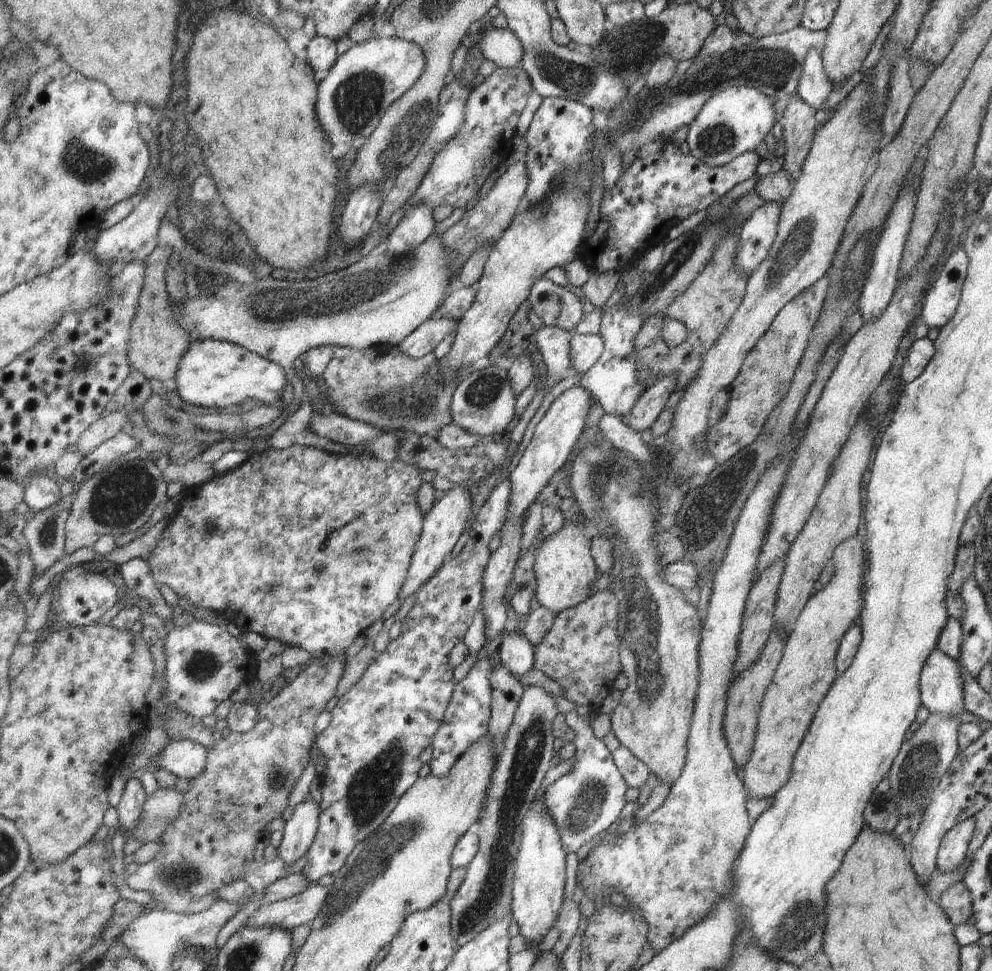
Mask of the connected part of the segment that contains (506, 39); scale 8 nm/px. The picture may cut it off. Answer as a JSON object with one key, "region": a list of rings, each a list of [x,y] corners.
{"region":[[[509,27],[489,28],[485,34],[479,34],[478,42],[483,56],[498,67],[515,68],[515,66],[521,66],[525,46]]]}

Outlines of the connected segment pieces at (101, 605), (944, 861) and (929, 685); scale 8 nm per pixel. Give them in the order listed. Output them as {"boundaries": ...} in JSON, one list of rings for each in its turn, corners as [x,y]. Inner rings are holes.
{"boundaries":[[[[84,564],[68,567],[63,573],[60,580],[57,580],[57,590],[59,596],[55,602],[51,617],[54,620],[63,620],[70,626],[87,626],[93,625],[99,618],[107,614],[117,604],[117,586],[112,580],[100,573],[94,573],[84,566]]],[[[971,817],[953,825],[953,828],[943,835],[936,852],[935,870],[951,872],[963,864],[973,828],[975,828],[975,820]]],[[[933,648],[931,654],[928,654],[923,666],[921,666],[918,679],[920,705],[927,708],[928,714],[939,714],[939,716],[953,718],[953,716],[965,711],[965,706],[963,706],[963,687],[961,686],[959,666],[957,666],[956,660],[949,658],[941,650]]]]}

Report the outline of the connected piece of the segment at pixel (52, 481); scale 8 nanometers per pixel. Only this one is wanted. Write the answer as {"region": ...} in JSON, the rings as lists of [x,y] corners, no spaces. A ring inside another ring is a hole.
{"region":[[[42,470],[26,483],[25,503],[37,513],[55,506],[62,497],[59,484],[55,474],[53,477],[47,476]]]}

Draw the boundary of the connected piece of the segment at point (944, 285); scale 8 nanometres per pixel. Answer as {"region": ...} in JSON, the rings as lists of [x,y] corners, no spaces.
{"region":[[[960,245],[945,260],[937,278],[924,294],[919,322],[927,328],[945,326],[959,302],[960,290],[965,280],[968,260]]]}

